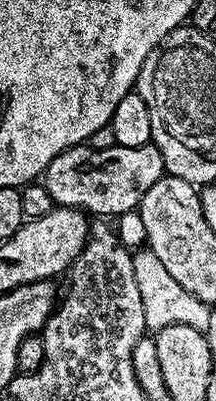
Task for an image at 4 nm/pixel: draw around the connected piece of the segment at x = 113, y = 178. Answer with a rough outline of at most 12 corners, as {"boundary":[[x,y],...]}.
{"boundary":[[152,144],[59,152],[40,181],[55,207],[137,210],[165,174]]}

